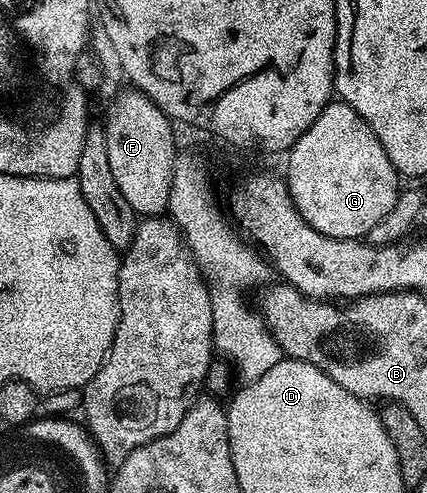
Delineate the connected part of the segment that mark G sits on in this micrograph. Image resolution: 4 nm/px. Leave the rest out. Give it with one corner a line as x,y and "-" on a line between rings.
341,99
331,100
324,107
322,114
296,139
294,146
288,150
286,161
286,173
284,180
294,200
294,205
300,211
300,215
316,231
320,231
329,237
335,237
341,241
352,241
365,238
388,215
388,211
394,209
394,204
400,192
400,175
392,167
392,159
388,159
388,151
380,147
380,139
364,123
352,107
348,107

